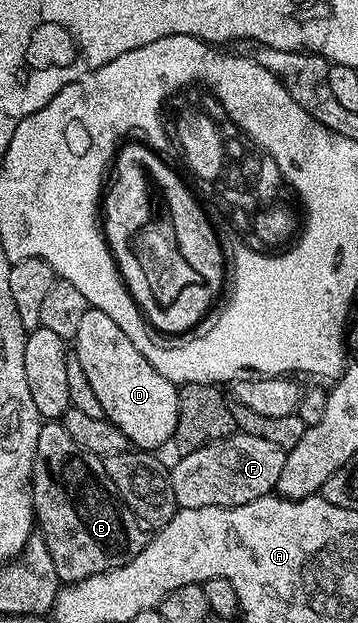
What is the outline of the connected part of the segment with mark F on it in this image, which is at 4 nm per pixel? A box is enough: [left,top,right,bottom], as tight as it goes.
[170,431,286,509]

